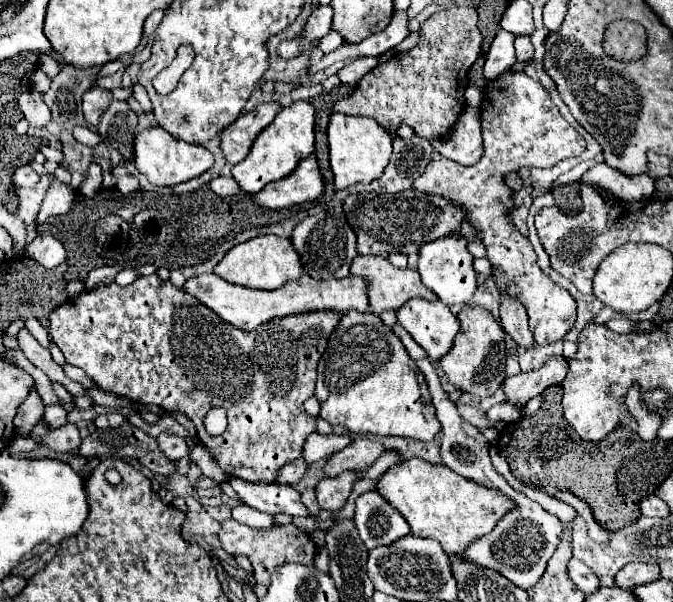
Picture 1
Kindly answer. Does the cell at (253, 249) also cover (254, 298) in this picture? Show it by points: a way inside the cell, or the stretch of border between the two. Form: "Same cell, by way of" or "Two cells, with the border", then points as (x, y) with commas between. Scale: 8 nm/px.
Two cells, with the border (214, 273), (225, 279), (225, 281), (229, 281), (229, 283), (260, 290), (278, 289), (285, 285), (285, 283), (296, 281), (304, 274)

